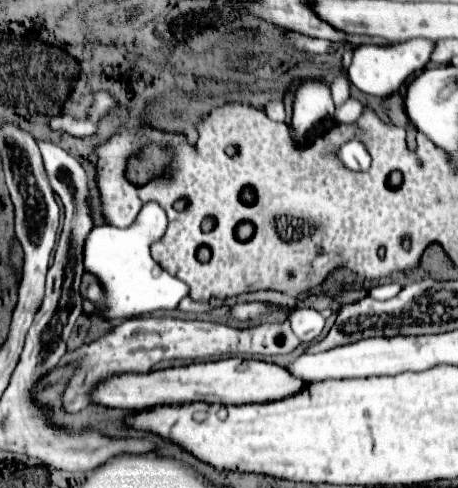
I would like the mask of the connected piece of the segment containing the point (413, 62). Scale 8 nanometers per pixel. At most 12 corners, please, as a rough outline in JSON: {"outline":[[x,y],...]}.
{"outline":[[433,42],[361,46],[349,78],[359,90],[389,98],[425,68]]}

